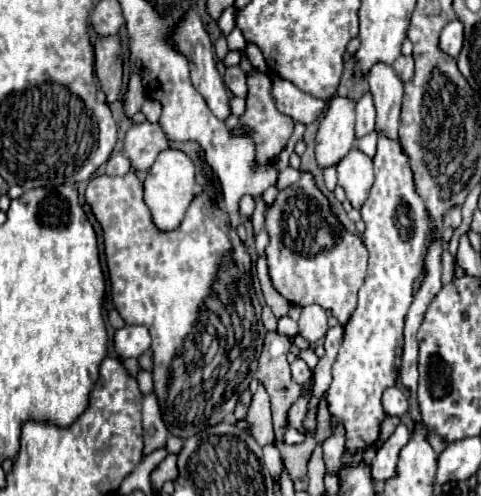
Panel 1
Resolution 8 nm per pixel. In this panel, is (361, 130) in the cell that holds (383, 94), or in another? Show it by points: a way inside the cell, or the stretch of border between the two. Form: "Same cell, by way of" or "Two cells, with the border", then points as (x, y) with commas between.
Two cells, with the border (369, 93), (371, 93), (375, 104), (375, 131)

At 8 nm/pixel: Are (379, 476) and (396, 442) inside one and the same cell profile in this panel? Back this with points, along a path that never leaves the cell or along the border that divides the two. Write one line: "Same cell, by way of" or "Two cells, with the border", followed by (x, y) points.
Same cell, by way of (384, 472)

